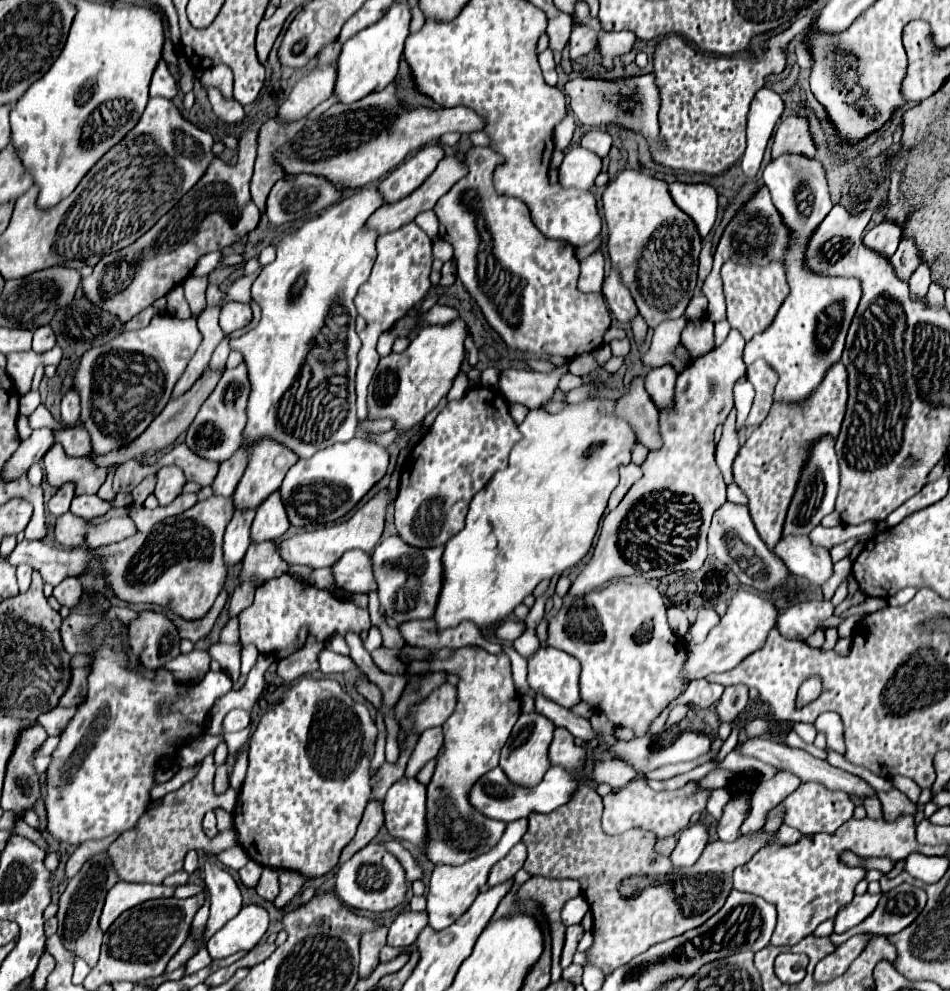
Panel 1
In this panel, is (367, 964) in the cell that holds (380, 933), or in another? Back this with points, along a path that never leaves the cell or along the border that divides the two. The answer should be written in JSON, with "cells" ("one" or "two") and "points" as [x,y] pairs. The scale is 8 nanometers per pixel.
{"cells":"one","points":[[370,949]]}

